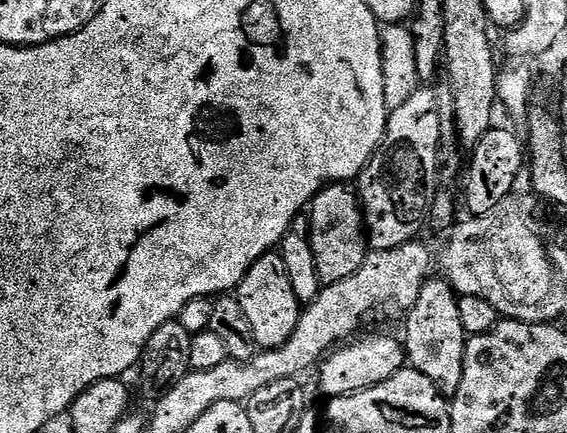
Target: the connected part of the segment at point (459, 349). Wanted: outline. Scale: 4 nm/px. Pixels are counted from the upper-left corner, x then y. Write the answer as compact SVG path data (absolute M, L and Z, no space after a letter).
M428 277L423 283L415 305L406 313L403 345L408 365L434 382L444 397L452 398L460 387L461 374L464 372L467 335L461 324L458 295L444 277L435 277Z

